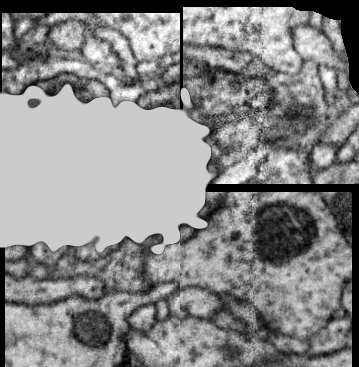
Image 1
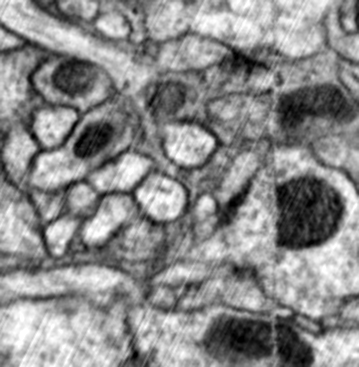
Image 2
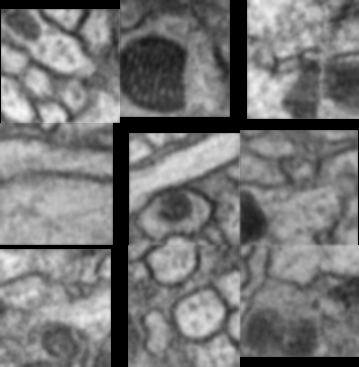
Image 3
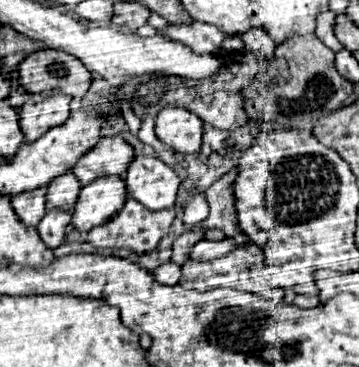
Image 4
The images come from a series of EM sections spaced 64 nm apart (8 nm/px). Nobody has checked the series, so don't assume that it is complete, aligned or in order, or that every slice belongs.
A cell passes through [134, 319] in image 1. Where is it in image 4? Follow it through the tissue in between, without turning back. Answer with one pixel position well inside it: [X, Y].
[169, 274]

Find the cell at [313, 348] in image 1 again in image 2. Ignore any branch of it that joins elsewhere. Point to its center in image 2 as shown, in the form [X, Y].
[354, 312]

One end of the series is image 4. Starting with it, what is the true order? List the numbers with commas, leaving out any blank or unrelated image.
4, 3, 2, 1

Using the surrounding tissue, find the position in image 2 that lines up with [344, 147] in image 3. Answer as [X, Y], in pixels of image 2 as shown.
[123, 268]

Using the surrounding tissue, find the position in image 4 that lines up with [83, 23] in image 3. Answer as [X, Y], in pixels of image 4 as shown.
[22, 131]

